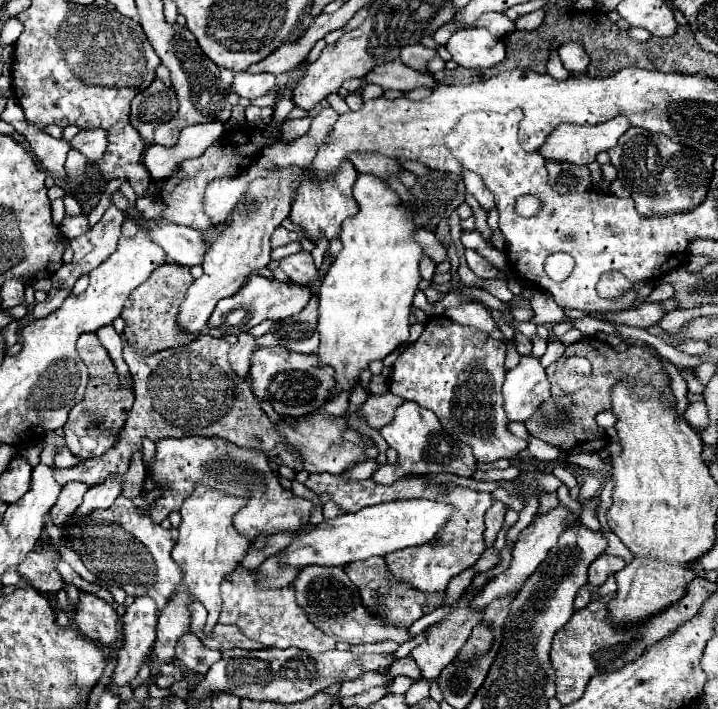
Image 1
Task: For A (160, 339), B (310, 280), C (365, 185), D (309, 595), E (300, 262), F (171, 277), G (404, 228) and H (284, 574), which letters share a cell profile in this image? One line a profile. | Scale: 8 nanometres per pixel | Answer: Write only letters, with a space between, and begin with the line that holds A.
A F
B E
C G
D
H

